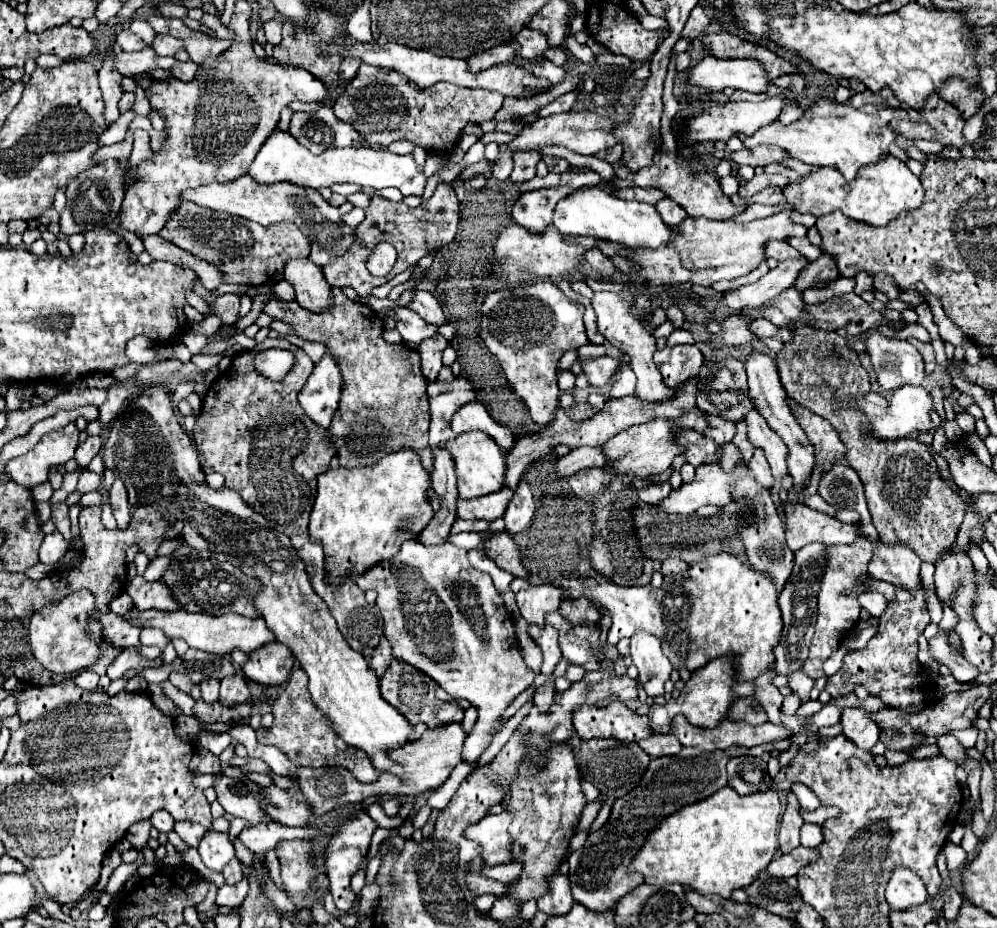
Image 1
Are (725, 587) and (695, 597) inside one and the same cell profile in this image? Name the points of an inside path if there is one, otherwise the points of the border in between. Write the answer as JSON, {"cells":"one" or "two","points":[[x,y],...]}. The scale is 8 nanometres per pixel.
{"cells":"one","points":[[709,581]]}

